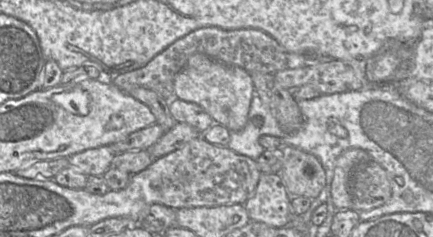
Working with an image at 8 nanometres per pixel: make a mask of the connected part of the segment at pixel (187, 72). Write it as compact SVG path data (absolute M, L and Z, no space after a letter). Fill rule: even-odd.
M203 53L190 55L174 78L174 97L198 104L215 124L220 124L229 131L238 131L246 125L254 94L253 81L246 70L216 61Z

